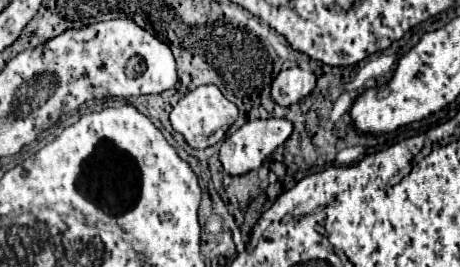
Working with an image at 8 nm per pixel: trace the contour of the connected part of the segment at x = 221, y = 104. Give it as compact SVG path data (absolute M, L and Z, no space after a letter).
M202 85L190 91L176 103L176 107L170 113L172 127L184 135L190 147L196 147L196 149L206 149L220 143L226 131L230 129L230 125L236 121L236 117L238 117L238 107L232 101L228 101L216 85Z

